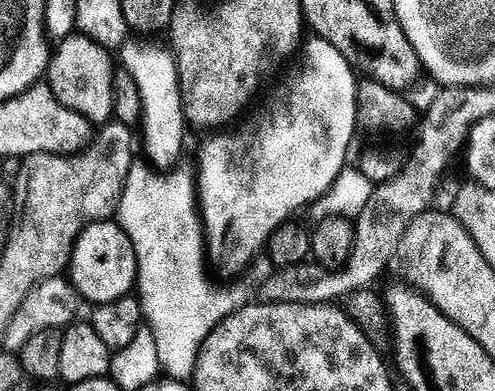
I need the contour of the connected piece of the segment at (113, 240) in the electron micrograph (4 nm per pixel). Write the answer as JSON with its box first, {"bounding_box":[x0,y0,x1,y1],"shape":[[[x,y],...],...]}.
{"bounding_box":[68,221,138,304],"shape":[[[107,221],[91,223],[85,227],[77,245],[74,246],[68,279],[77,287],[78,294],[87,304],[115,303],[129,296],[135,290],[138,281],[138,258],[136,249],[122,226],[117,222]]]}

